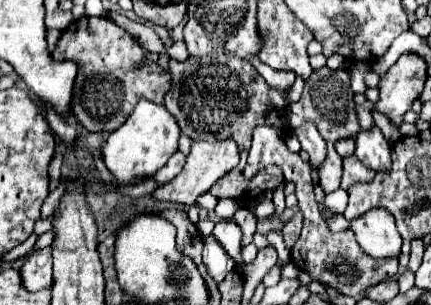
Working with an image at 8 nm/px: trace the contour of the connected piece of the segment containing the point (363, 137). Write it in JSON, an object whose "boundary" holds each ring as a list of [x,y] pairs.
{"boundary":[[[378,127],[370,131],[362,131],[356,141],[356,157],[372,171],[388,173],[392,159],[390,159],[390,145],[384,139]]]}

